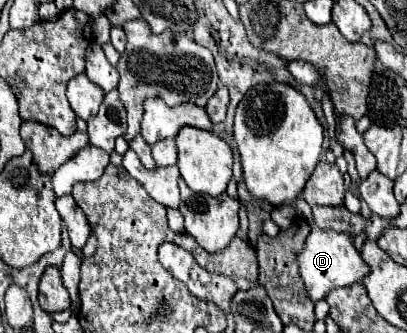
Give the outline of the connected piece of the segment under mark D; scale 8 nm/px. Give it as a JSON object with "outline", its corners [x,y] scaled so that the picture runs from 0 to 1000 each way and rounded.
{"outline":[[[732,592],[732,604],[727,604],[727,634],[757,670],[767,670],[767,700],[757,706],[752,736],[747,736],[742,760],[732,766],[737,826],[742,826],[742,844],[747,844],[752,874],[757,874],[767,904],[786,904],[786,898],[796,898],[806,886],[806,874],[830,868],[830,862],[870,856],[875,844],[889,844],[894,826],[904,826],[909,802],[894,790],[885,754],[870,742],[870,712],[865,706],[845,706],[845,700],[830,700],[830,694],[781,688],[771,676],[771,664],[767,664],[762,616],[742,592]]]}

